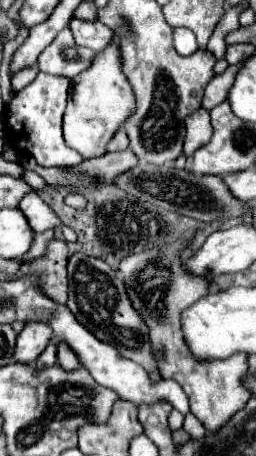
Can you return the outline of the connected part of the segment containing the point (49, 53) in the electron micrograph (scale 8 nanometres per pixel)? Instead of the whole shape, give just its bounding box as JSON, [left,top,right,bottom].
[38,28,96,78]

